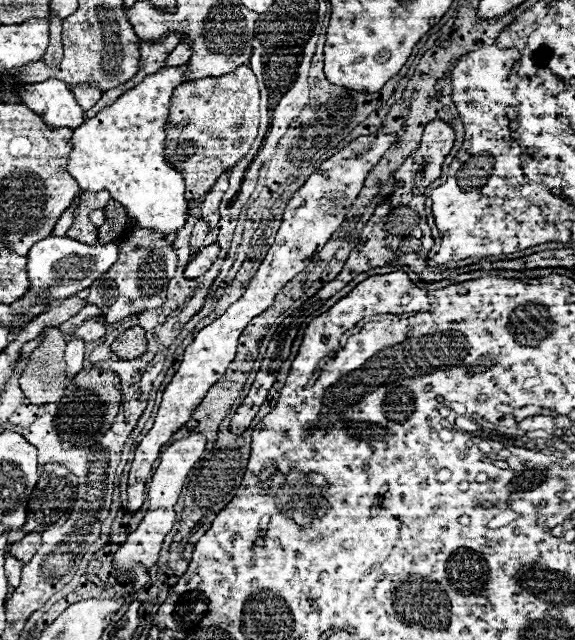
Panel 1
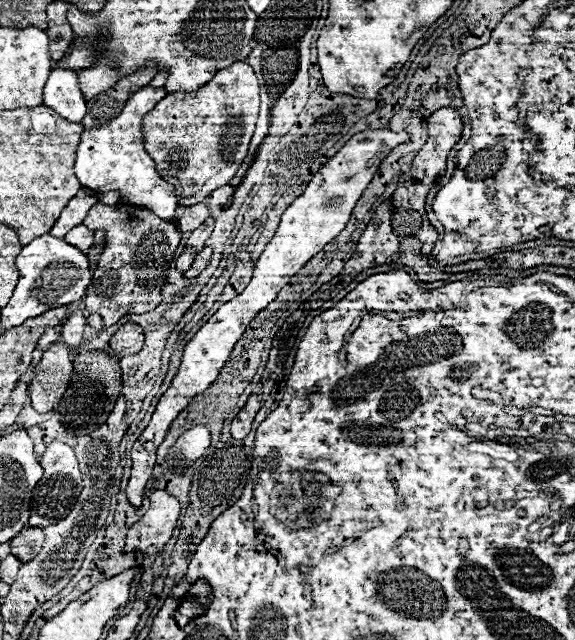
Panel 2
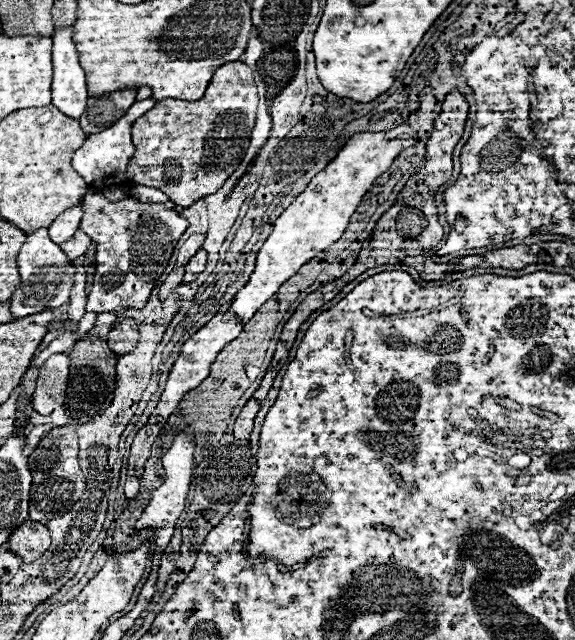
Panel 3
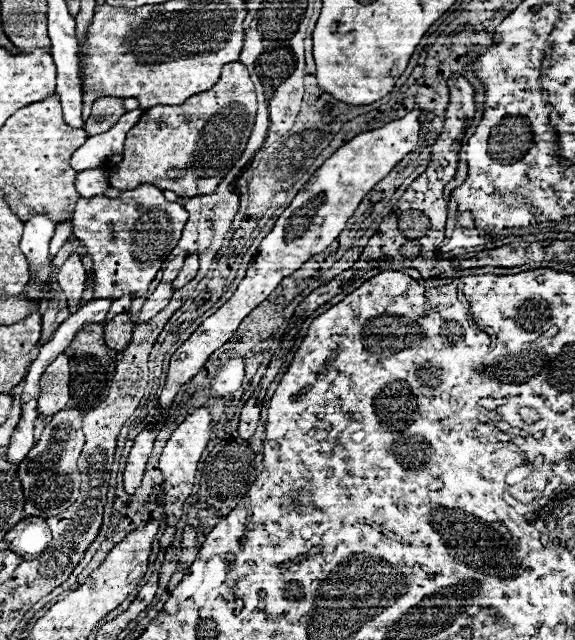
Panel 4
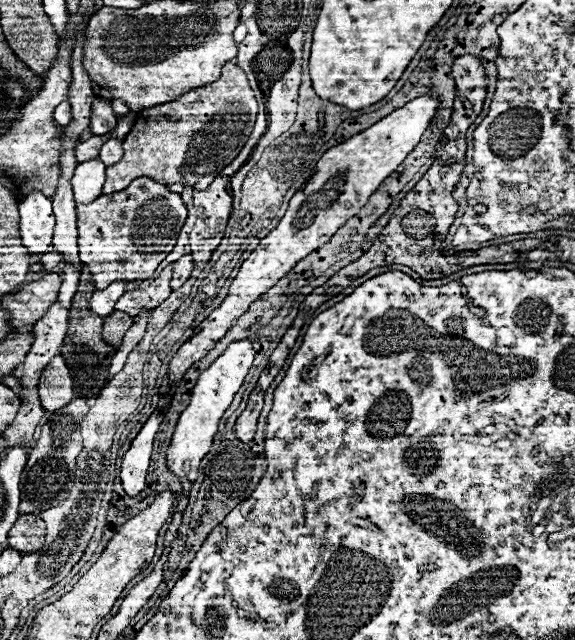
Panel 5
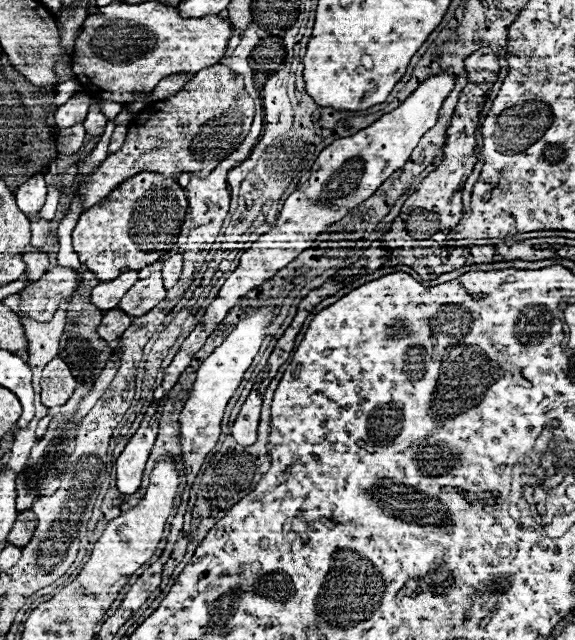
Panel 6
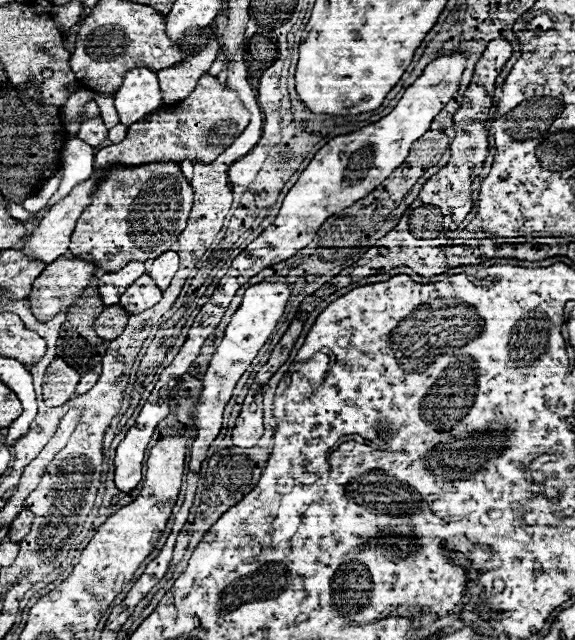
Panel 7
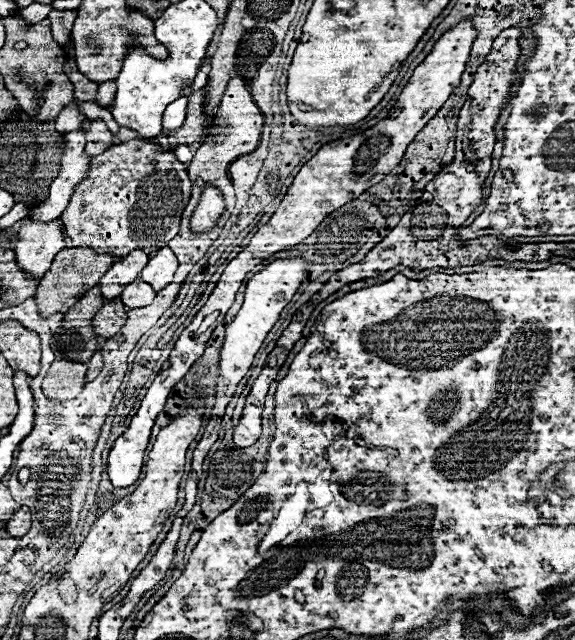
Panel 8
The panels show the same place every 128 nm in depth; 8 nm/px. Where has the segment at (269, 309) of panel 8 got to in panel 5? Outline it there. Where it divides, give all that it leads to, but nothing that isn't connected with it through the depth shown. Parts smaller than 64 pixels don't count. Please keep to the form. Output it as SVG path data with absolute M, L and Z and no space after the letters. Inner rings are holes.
M244 338L244 340L236 340L232 342L222 356L218 356L206 370L200 372L198 380L196 380L196 386L192 388L192 394L190 394L190 404L188 408L180 414L180 420L178 420L178 426L174 430L174 436L172 436L172 444L168 448L168 468L172 470L172 474L176 474L182 482L182 488L190 488L196 474L198 474L198 468L200 468L200 462L202 458L208 454L212 442L214 442L214 436L218 432L218 422L224 414L224 410L232 404L232 398L234 394L240 390L252 362L254 362L254 346L252 346L252 338Z

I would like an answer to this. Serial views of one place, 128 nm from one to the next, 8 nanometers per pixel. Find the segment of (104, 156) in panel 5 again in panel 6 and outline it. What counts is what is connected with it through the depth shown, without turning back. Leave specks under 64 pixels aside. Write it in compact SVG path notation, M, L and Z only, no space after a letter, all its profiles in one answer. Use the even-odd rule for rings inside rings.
M116 126L116 130L114 130L114 134L112 134L112 138L110 138L110 146L108 146L108 152L116 152L122 144L124 144L124 140L126 140L126 126Z

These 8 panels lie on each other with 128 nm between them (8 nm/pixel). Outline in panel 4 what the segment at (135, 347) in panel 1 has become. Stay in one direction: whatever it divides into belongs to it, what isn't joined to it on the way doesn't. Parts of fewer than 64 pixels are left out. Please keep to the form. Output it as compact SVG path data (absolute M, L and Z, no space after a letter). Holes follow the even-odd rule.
M116 314L112 320L108 320L104 324L104 338L106 338L106 346L110 346L116 352L122 352L132 338L132 320L130 314Z

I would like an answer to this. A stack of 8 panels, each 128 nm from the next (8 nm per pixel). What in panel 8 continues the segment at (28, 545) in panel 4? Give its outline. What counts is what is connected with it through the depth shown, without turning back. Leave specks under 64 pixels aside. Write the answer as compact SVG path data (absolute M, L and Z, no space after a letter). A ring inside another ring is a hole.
M20 508L12 514L12 518L6 522L6 532L12 538L22 538L28 530L30 530L30 510L28 508Z

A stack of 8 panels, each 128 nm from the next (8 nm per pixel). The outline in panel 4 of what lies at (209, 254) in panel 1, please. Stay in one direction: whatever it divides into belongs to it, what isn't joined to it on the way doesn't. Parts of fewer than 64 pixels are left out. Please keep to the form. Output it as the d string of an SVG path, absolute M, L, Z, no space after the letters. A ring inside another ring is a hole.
M190 254L190 256L186 256L186 260L184 260L184 266L182 266L182 270L178 272L178 276L176 276L176 280L172 282L172 288L176 290L176 288L182 288L184 284L188 284L194 276L196 276L196 272L198 272L198 256L196 254Z

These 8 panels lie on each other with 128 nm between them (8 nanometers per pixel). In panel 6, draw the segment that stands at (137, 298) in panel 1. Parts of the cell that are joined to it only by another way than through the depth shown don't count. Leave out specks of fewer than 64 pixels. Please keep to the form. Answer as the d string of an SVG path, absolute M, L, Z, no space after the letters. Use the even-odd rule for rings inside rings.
M148 172L136 174L134 178L128 178L118 188L114 188L110 192L110 196L106 196L100 202L100 208L90 208L80 214L76 228L72 232L72 244L80 256L80 262L90 272L94 272L100 282L106 282L106 280L116 278L124 270L142 270L144 266L160 260L160 256L164 254L162 250L146 252L146 250L142 250L142 246L160 244L160 242L174 244L178 240L180 228L186 220L186 210L188 210L188 200L184 196L182 186L178 184L178 178L166 178L162 174L148 174Z

